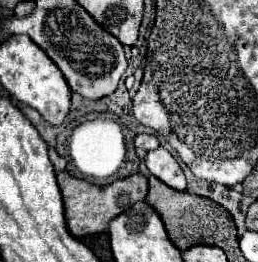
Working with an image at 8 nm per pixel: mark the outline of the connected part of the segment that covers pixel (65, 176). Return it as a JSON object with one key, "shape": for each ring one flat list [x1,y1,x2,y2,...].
{"shape":[[58,173,58,185,64,197,64,207,66,207,66,221,68,221,68,229,74,237,86,237,86,235,94,235,94,233,102,233,108,229,108,223,118,217,120,213,124,213,128,207,132,207,136,201,144,199,148,193,148,177,142,173,134,173,126,179,118,179,114,183,108,183,104,187,92,185,88,181,76,179,70,173]]}

